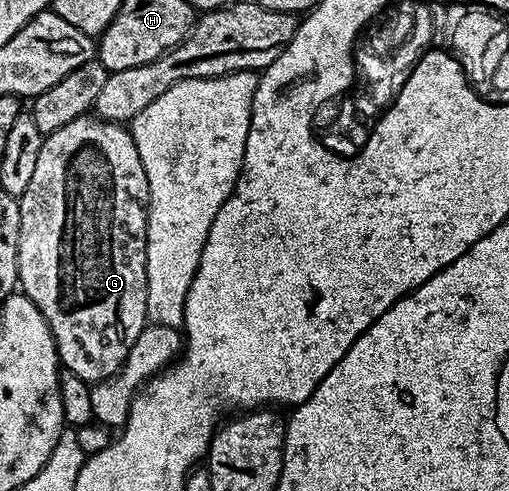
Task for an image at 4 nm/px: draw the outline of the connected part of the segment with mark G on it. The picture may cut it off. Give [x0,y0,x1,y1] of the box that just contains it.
[18,115,149,383]

